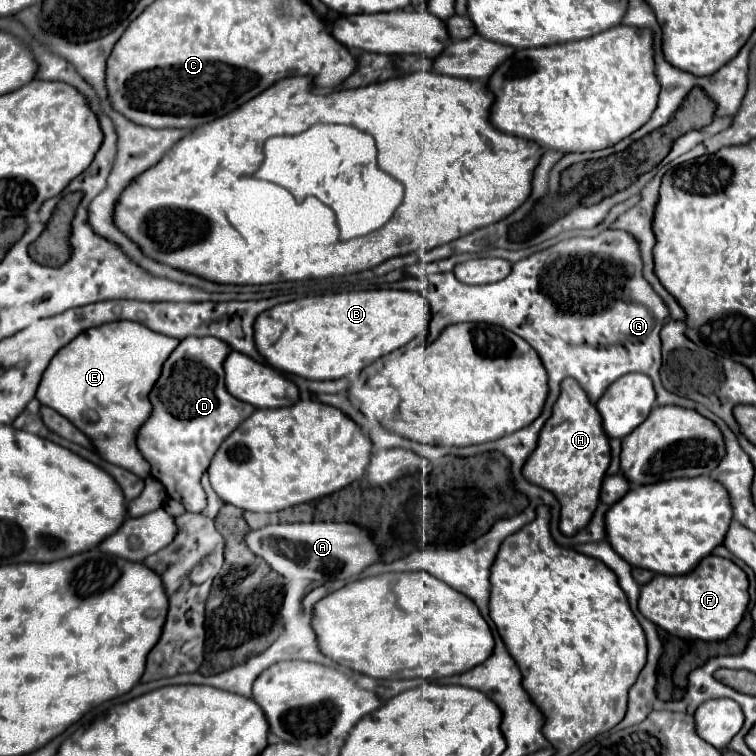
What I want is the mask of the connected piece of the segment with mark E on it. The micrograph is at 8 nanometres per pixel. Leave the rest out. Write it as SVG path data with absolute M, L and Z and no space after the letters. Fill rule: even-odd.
M111 322L111 324L89 328L87 332L79 334L71 344L67 344L53 356L37 388L37 400L43 406L49 406L61 416L65 416L77 430L81 430L95 446L95 452L103 456L103 460L111 464L119 464L121 468L127 468L129 472L147 478L149 464L139 454L135 438L137 438L137 430L153 412L153 406L149 402L149 392L161 374L163 362L169 358L169 354L175 350L177 344L179 340L151 332L139 322Z

